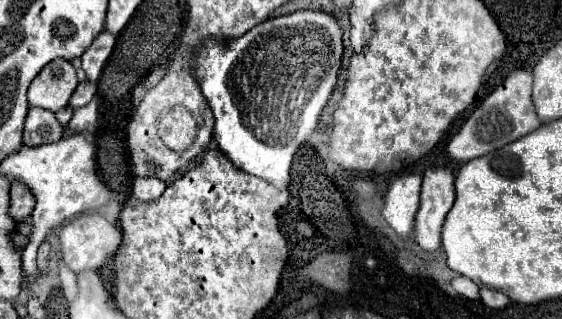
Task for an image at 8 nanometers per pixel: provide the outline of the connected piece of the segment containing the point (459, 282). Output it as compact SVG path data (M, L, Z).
M464 276L456 278L456 280L452 282L452 286L454 286L454 290L456 290L458 294L462 294L464 298L480 298L480 288L478 288L478 284L474 284L472 280L468 280L468 278L464 278Z

